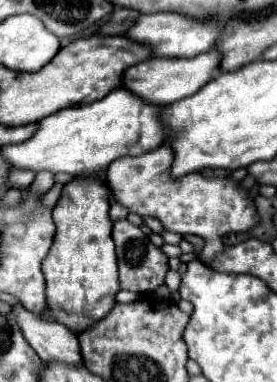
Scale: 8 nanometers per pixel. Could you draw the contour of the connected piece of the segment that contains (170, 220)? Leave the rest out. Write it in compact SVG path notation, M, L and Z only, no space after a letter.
M162 145L138 157L120 157L110 165L106 179L114 199L130 213L140 217L154 217L164 225L166 231L180 235L198 231L200 237L206 239L199 259L210 265L210 259L226 249L220 241L224 233L240 233L256 225L256 207L248 199L248 191L240 189L238 183L228 177L206 177L202 173L190 173L180 179L172 179L168 175L168 165L172 165L172 149Z

